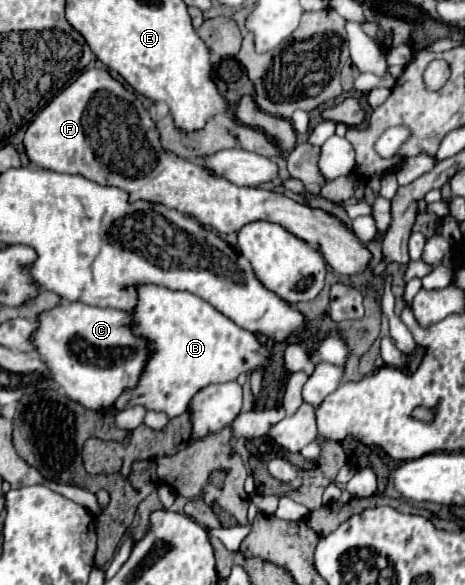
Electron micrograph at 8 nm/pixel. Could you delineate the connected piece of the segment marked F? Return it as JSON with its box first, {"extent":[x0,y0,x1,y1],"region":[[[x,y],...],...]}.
{"extent":[24,67,372,275],"region":[[[96,67],[84,69],[82,75],[72,85],[68,85],[58,97],[54,97],[46,105],[46,109],[26,129],[24,149],[26,149],[28,159],[42,169],[74,173],[74,175],[82,175],[98,185],[120,187],[130,193],[130,201],[144,199],[150,203],[162,203],[168,209],[176,209],[184,215],[198,219],[200,223],[216,229],[218,233],[240,231],[246,223],[260,221],[260,219],[278,223],[286,231],[296,235],[298,239],[316,247],[324,255],[326,263],[340,275],[364,273],[372,261],[372,253],[368,251],[368,247],[334,213],[328,213],[318,207],[310,207],[308,203],[300,203],[292,197],[286,197],[282,193],[268,191],[262,187],[238,187],[238,185],[210,173],[208,169],[200,167],[198,163],[164,153],[164,149],[158,143],[158,129],[156,129],[154,121],[150,119],[148,111],[144,109],[142,101],[128,87],[124,87],[118,79],[114,79],[106,69],[96,69]]]}

